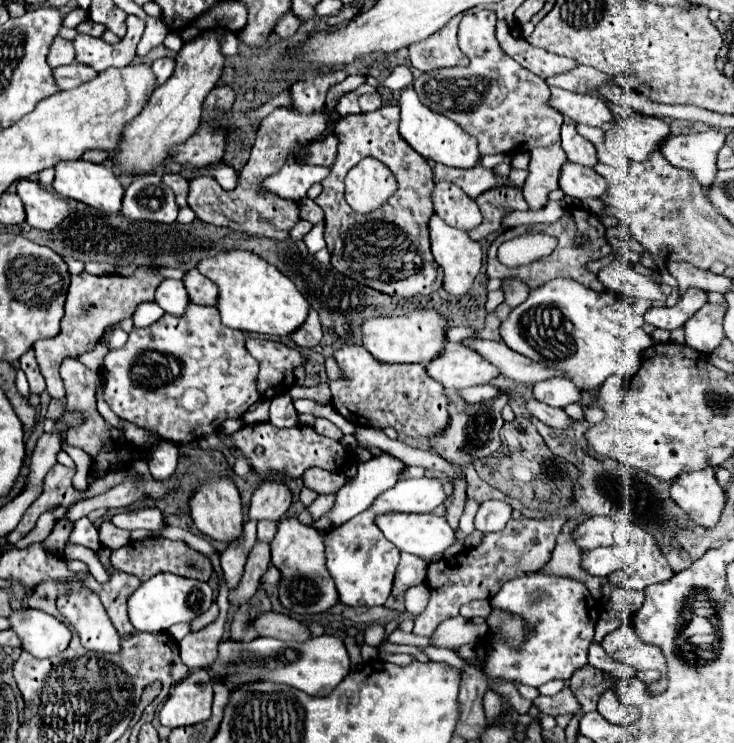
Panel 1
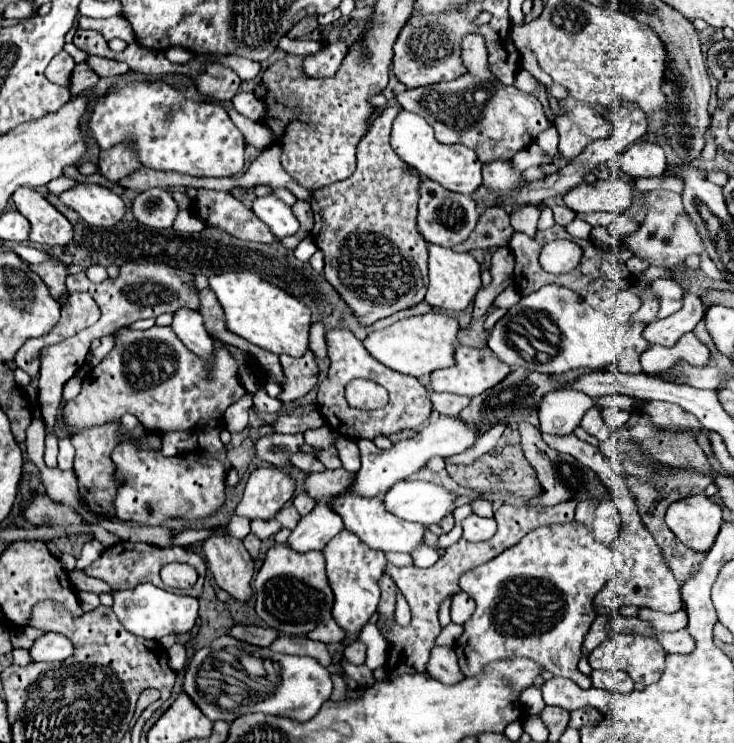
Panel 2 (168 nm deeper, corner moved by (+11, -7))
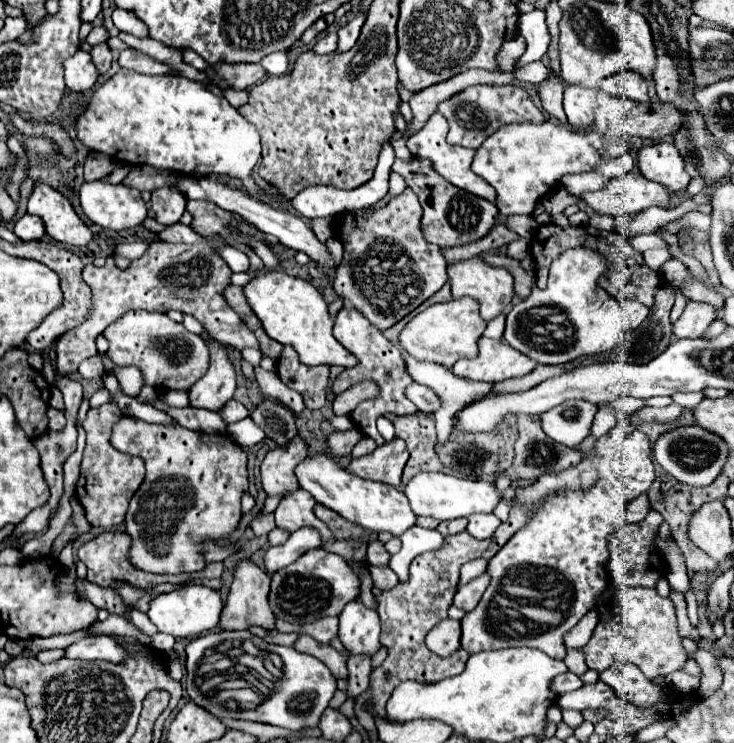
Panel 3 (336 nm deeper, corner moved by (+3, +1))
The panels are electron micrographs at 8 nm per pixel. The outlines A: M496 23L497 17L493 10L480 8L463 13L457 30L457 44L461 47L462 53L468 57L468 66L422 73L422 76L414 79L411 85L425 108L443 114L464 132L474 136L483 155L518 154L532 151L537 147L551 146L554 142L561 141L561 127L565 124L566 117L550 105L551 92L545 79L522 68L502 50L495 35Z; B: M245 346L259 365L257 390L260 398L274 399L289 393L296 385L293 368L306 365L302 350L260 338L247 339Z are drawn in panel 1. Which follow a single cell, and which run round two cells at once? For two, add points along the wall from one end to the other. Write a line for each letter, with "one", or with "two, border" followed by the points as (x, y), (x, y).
A: one
B: one

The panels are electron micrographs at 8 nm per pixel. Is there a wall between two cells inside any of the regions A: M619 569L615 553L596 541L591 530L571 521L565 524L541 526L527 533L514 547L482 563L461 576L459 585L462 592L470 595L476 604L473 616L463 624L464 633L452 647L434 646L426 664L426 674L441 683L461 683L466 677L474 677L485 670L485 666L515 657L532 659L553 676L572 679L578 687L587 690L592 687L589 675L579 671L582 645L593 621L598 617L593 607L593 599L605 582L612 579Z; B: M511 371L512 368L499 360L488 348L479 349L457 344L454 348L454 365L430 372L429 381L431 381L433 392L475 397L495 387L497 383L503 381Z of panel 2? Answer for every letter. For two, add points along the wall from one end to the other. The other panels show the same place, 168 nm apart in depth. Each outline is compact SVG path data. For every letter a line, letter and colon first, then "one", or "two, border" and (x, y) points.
A: two, border (454, 646), (453, 650), (458, 666), (465, 677)
B: one

